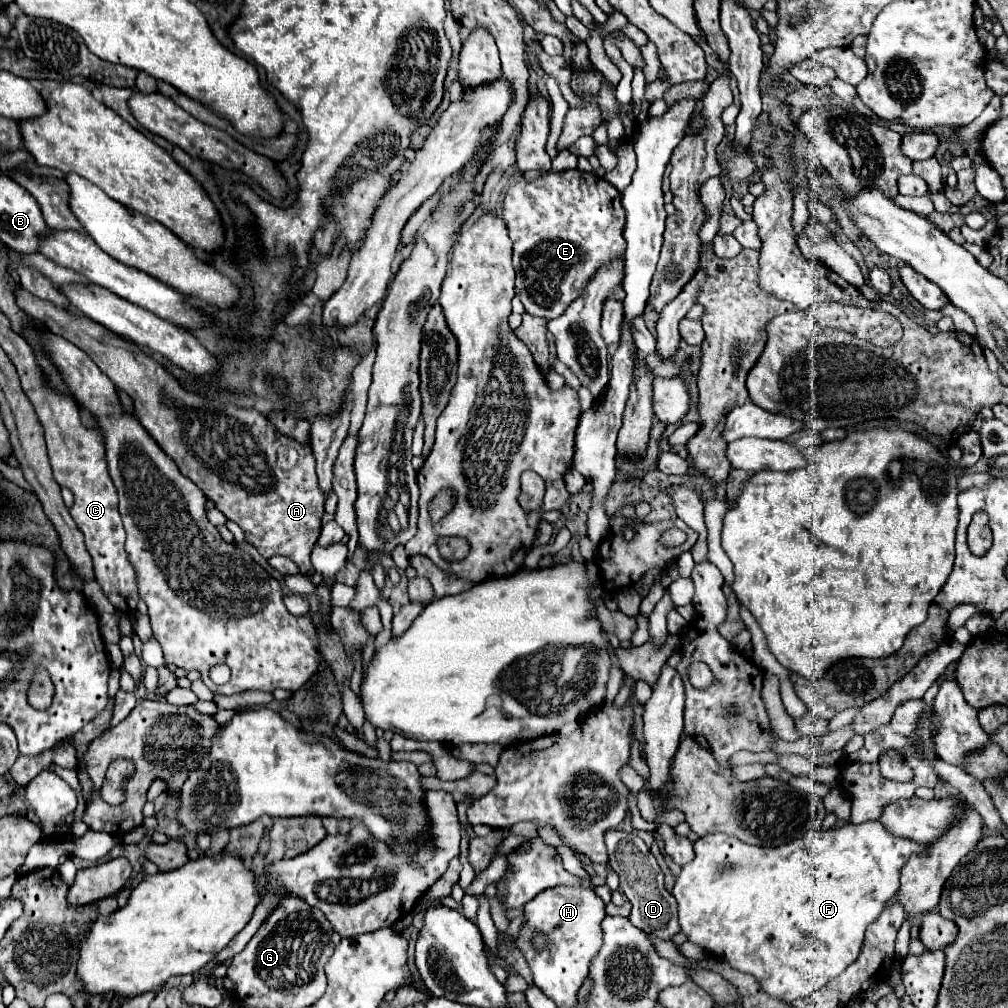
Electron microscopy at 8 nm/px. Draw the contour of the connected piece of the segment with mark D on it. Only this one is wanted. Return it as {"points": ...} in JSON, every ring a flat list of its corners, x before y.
{"points":[[609,830,605,834,605,844,609,852,609,862,613,870,619,874,619,886,627,900,633,904,633,910,629,914,629,920,633,926,637,926,643,932,651,932,653,936,661,940,671,940,675,934,679,934,679,922,677,922,677,902,671,892,663,886,663,872,657,866,655,856,645,846,645,842,635,836,633,832,623,830]]}

